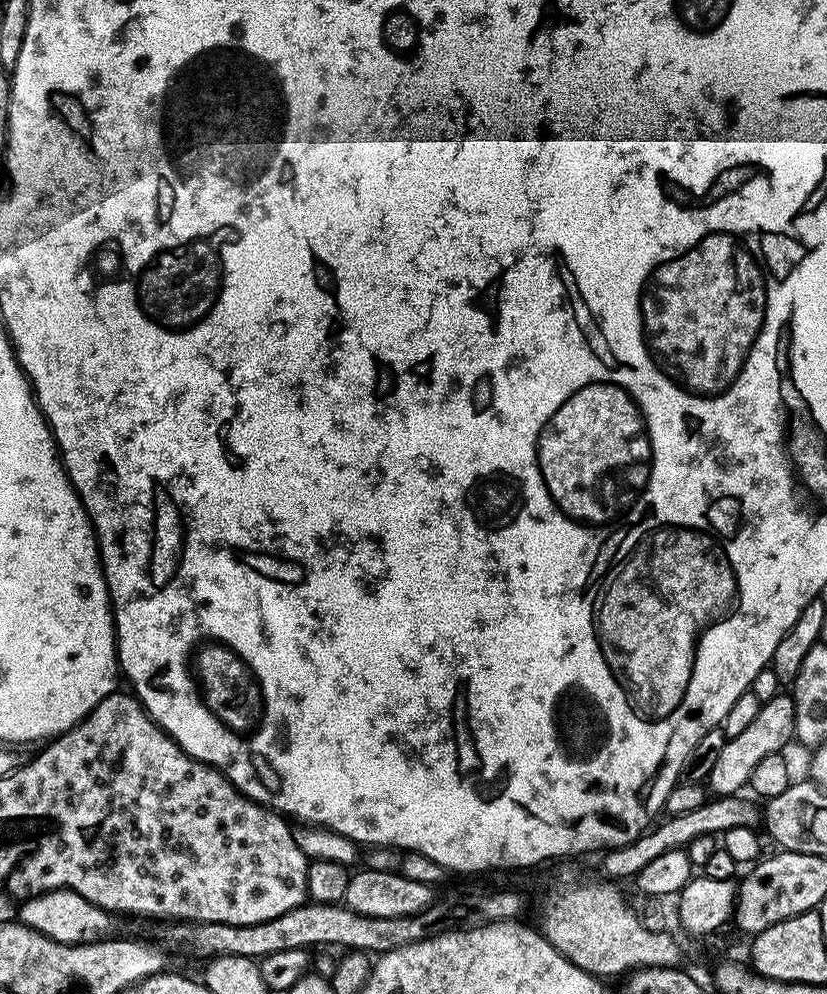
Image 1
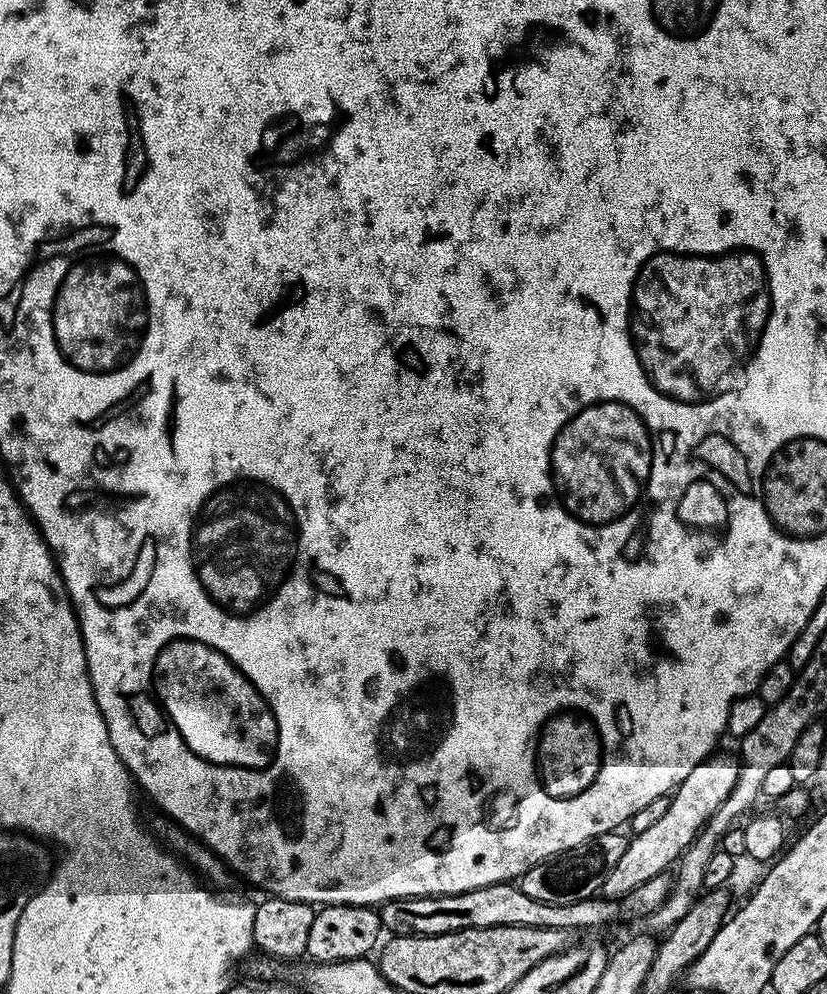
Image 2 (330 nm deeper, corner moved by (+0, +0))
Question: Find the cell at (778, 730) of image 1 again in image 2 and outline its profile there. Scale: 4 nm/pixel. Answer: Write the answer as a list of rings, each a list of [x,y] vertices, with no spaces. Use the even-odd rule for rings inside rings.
[[[717,755],[694,766],[690,774],[671,793],[666,814],[662,819],[654,822],[646,830],[635,833],[626,846],[626,854],[614,866],[614,870],[606,878],[602,889],[603,895],[610,900],[630,894],[642,882],[650,882],[654,874],[668,872],[679,861],[680,856],[694,842],[694,838],[702,831],[708,819],[730,798],[730,790],[734,790],[734,782],[738,782],[740,765],[735,759]],[[717,759],[717,760],[716,760]]]

